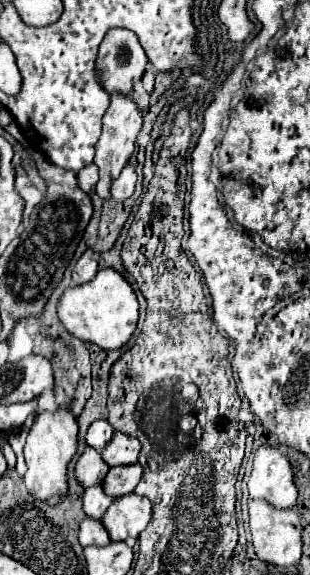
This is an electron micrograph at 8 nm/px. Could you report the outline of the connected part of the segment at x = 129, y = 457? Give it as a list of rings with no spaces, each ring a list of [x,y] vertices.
[[[116,432],[110,444],[106,444],[106,448],[102,450],[102,460],[108,466],[126,466],[138,462],[138,454],[140,454],[140,442],[132,436]]]

